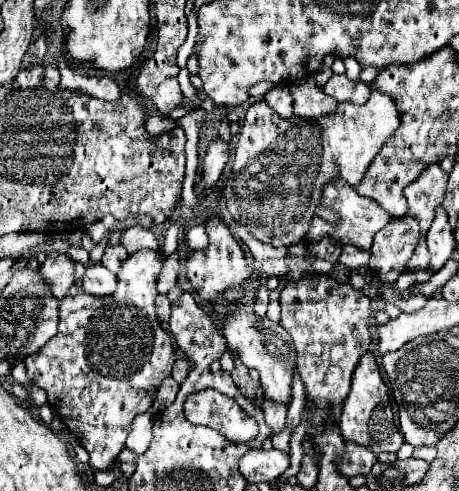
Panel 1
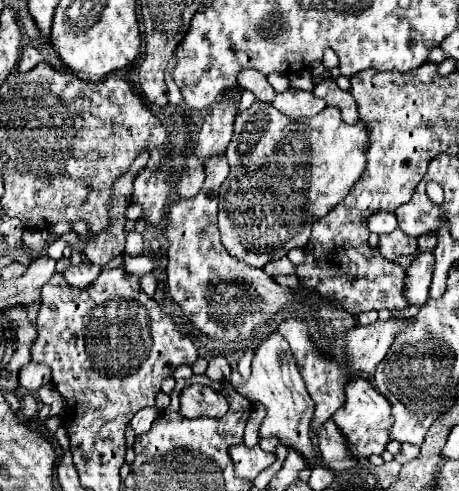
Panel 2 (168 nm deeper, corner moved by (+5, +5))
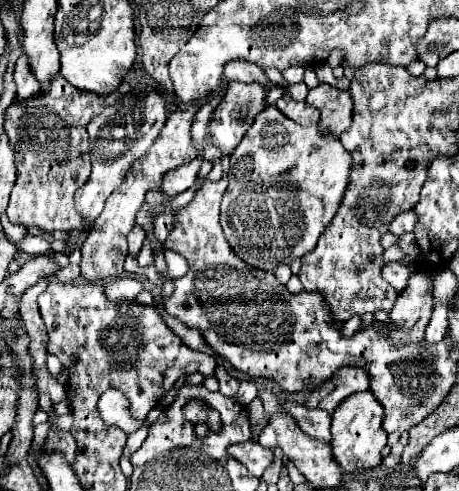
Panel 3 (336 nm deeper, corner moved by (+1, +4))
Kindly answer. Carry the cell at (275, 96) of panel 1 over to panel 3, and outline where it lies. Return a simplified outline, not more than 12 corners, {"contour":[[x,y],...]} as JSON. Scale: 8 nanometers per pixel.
{"contour":[[230,61],[224,67],[228,81],[260,83],[268,77],[258,65]]}

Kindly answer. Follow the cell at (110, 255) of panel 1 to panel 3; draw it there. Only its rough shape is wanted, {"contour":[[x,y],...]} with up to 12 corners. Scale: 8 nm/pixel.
{"contour":[[198,107],[172,113],[148,153],[108,197],[84,239],[80,269],[124,273],[126,235],[144,193],[192,161]]}

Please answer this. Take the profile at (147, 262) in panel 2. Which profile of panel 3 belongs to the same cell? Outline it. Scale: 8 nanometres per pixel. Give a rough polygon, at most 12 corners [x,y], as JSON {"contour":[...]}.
{"contour":[[132,275],[106,283],[108,299],[134,301],[144,283]]}

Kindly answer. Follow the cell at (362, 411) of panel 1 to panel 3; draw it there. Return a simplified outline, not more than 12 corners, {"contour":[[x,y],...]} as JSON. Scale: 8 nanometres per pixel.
{"contour":[[354,393],[332,415],[332,455],[344,471],[382,463],[384,407]]}

